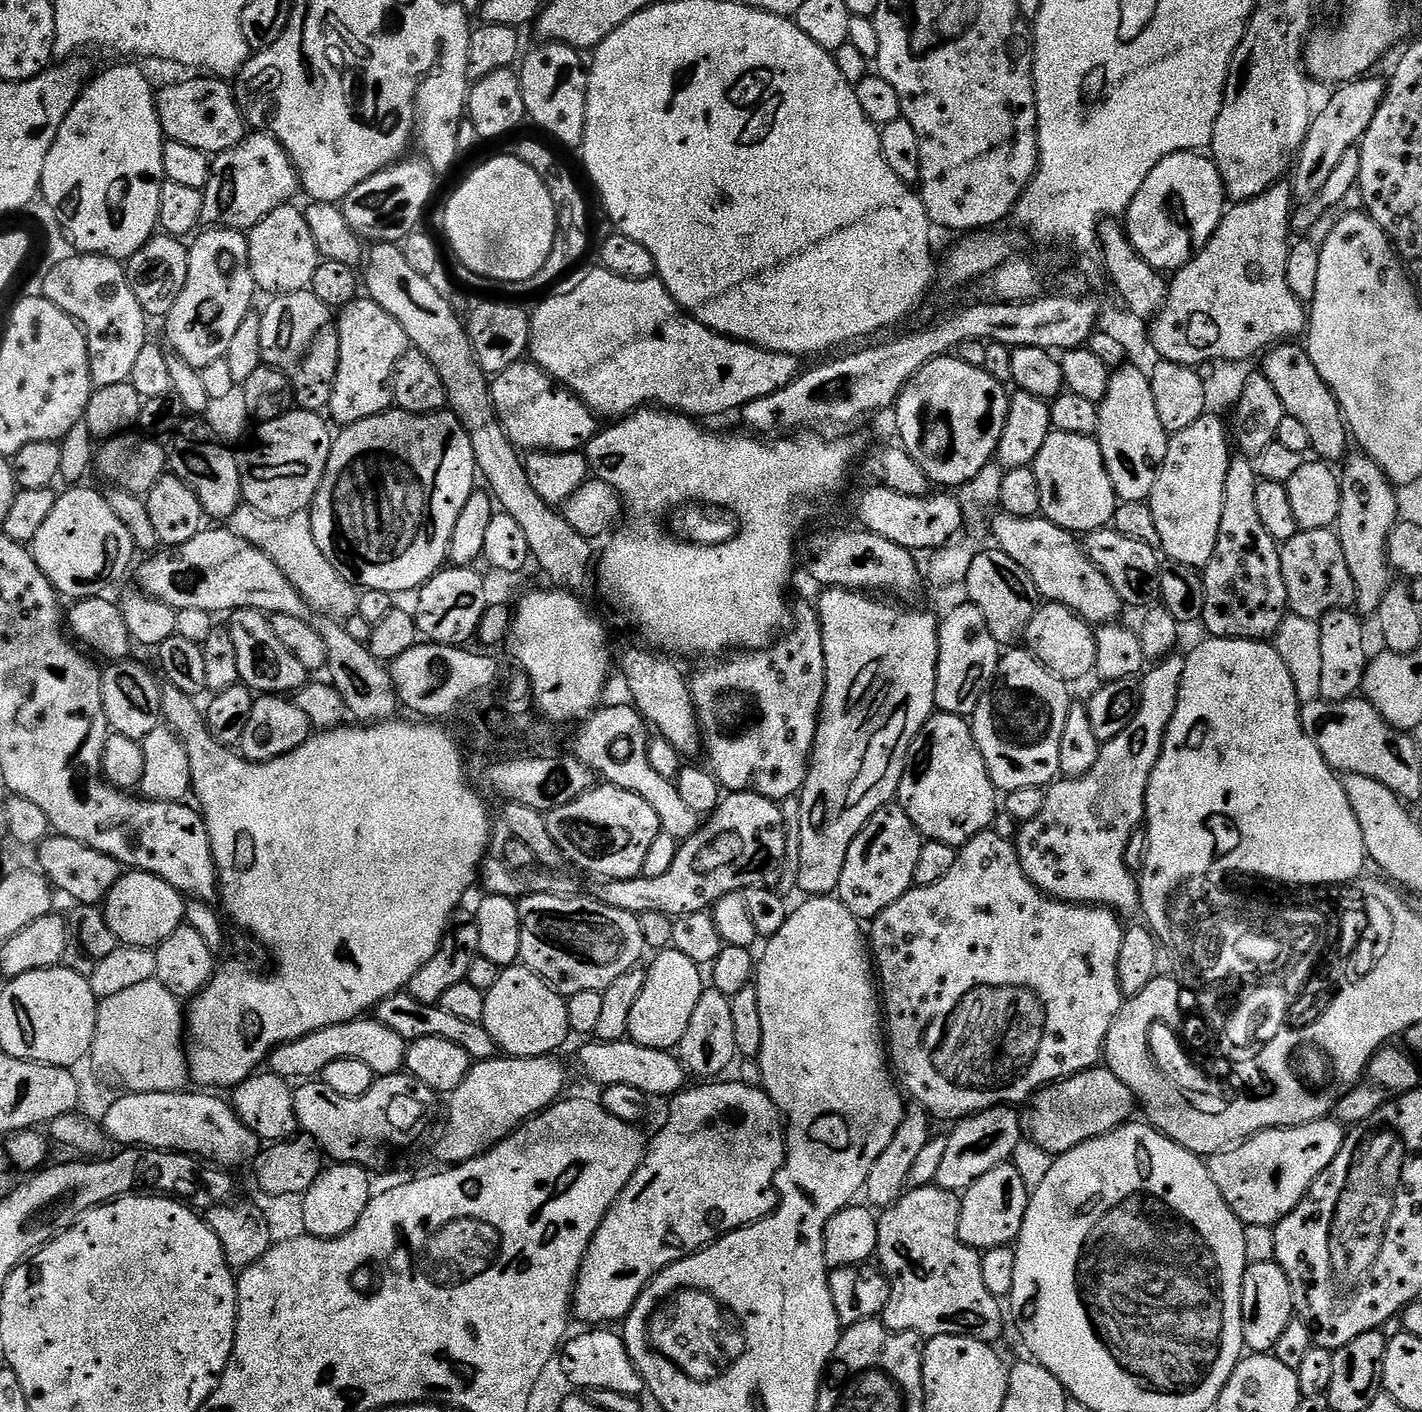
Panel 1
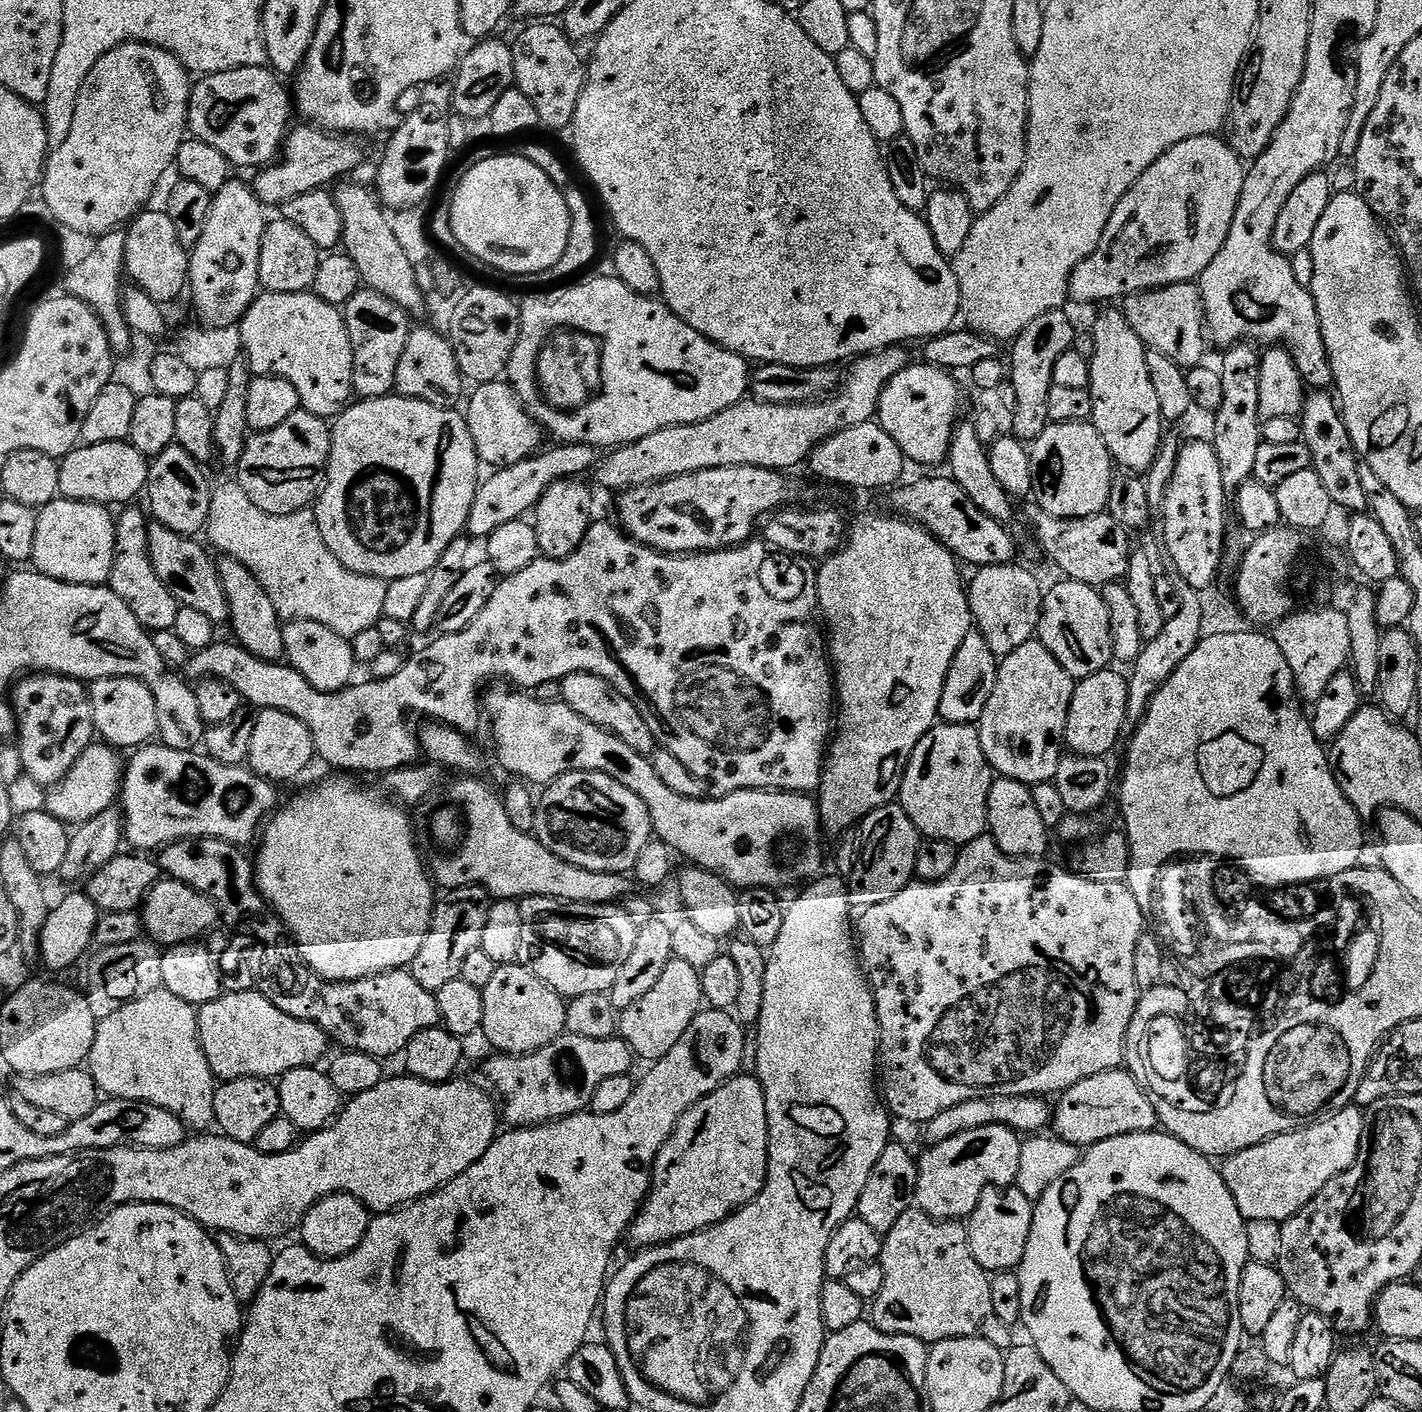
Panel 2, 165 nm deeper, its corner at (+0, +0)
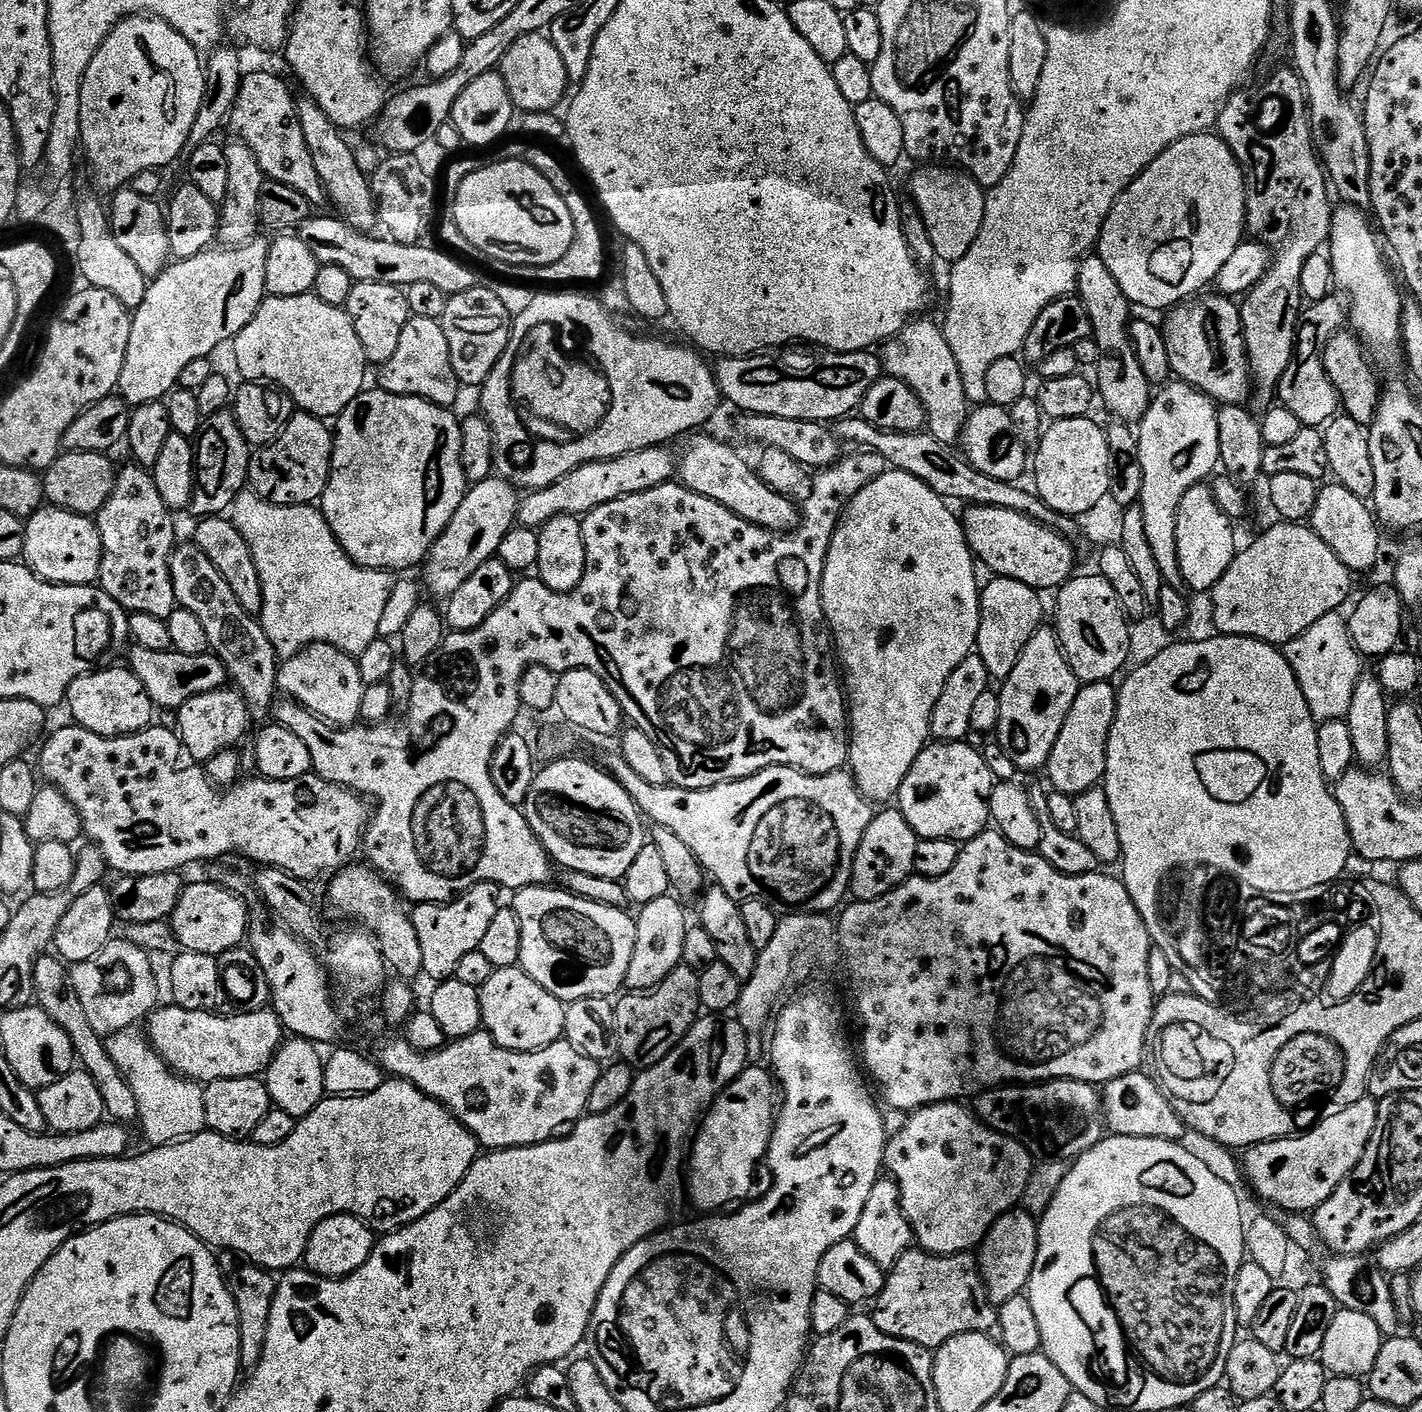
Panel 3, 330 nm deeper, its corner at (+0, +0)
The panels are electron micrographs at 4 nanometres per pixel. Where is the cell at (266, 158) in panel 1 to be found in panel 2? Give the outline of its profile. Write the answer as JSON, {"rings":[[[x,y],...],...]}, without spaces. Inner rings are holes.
{"rings":[[[315,126],[303,127],[293,127],[284,139],[279,159],[255,173],[256,180],[251,181],[251,186],[261,204],[282,206],[290,202],[290,198],[298,198],[298,194],[310,194],[310,190],[328,188],[341,178],[351,177],[354,169],[365,163],[363,139],[352,134],[329,134]]]}

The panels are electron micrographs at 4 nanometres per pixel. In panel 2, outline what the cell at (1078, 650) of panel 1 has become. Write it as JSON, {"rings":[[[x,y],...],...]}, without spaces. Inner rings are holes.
{"rings":[[[1067,578],[1061,579],[1059,582],[1061,584],[1056,584],[1052,589],[1044,592],[1044,609],[1040,615],[1038,639],[1046,646],[1046,650],[1050,650],[1050,654],[1054,654],[1054,658],[1058,658],[1060,665],[1072,677],[1081,681],[1090,674],[1105,671],[1113,663],[1110,610],[1106,606],[1103,591],[1099,587]]]}

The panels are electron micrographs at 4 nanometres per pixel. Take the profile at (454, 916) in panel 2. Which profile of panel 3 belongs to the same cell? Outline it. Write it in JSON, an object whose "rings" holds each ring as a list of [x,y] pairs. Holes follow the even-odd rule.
{"rings":[[[479,883],[459,893],[447,904],[417,904],[411,909],[414,934],[418,934],[418,946],[422,946],[422,972],[425,977],[428,975],[432,982],[453,979],[458,961],[479,949],[490,921],[502,907],[501,901],[496,901],[496,892],[497,885]]]}

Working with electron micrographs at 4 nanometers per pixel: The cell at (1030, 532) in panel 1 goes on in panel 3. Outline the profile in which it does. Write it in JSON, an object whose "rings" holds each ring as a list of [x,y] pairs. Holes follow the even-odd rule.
{"rings":[[[924,319],[909,320],[897,336],[893,336],[883,345],[882,368],[887,375],[892,376],[895,380],[906,382],[906,386],[910,386],[918,394],[924,407],[927,432],[934,438],[938,438],[938,442],[956,446],[961,443],[970,411],[966,398],[966,386],[962,386],[962,373],[958,370],[958,362],[954,359],[954,353],[950,351],[950,342],[946,342],[943,327],[937,321],[935,324],[932,320]]]}

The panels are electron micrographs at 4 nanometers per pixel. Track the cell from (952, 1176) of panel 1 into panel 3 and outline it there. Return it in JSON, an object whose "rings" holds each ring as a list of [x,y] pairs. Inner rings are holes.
{"rings":[[[949,1102],[919,1108],[905,1119],[902,1130],[891,1133],[884,1149],[884,1168],[896,1181],[915,1243],[936,1256],[959,1256],[979,1249],[993,1222],[1023,1201],[1034,1167],[1033,1153],[1016,1140],[986,1127],[962,1105]]]}

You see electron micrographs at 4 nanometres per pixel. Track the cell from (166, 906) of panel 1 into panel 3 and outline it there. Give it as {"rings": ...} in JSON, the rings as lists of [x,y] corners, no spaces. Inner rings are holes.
{"rings":[[[189,883],[174,906],[170,923],[179,947],[185,952],[197,952],[207,956],[223,957],[223,952],[245,943],[248,934],[248,908],[236,893],[226,890],[221,884]]]}

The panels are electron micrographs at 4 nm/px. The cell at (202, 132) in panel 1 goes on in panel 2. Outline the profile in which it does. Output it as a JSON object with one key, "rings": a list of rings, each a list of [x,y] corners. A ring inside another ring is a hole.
{"rings":[[[271,67],[235,68],[225,72],[214,72],[197,79],[192,85],[190,102],[188,103],[188,132],[214,150],[226,154],[233,169],[252,168],[259,170],[268,167],[281,155],[284,139],[288,136],[294,117],[294,100],[284,89],[285,81]]]}

